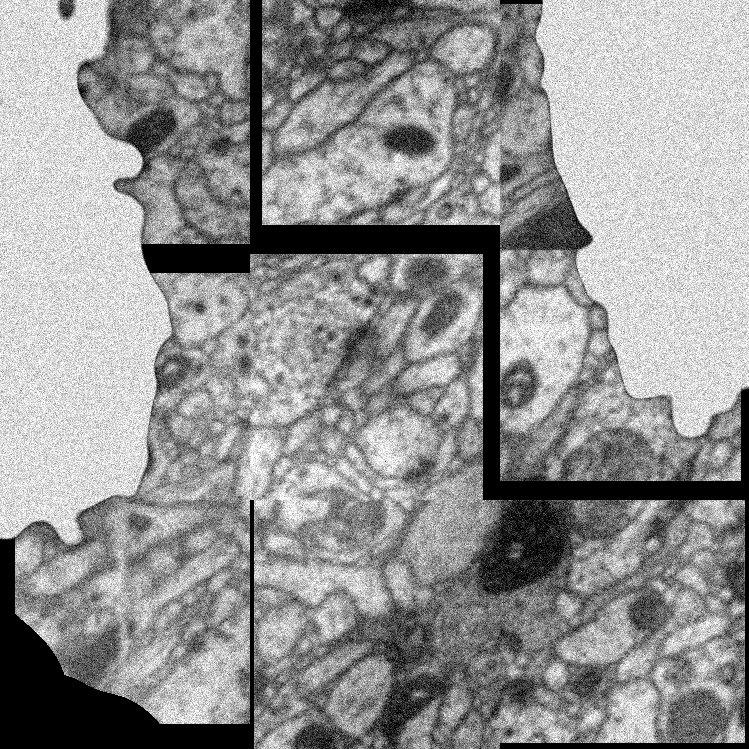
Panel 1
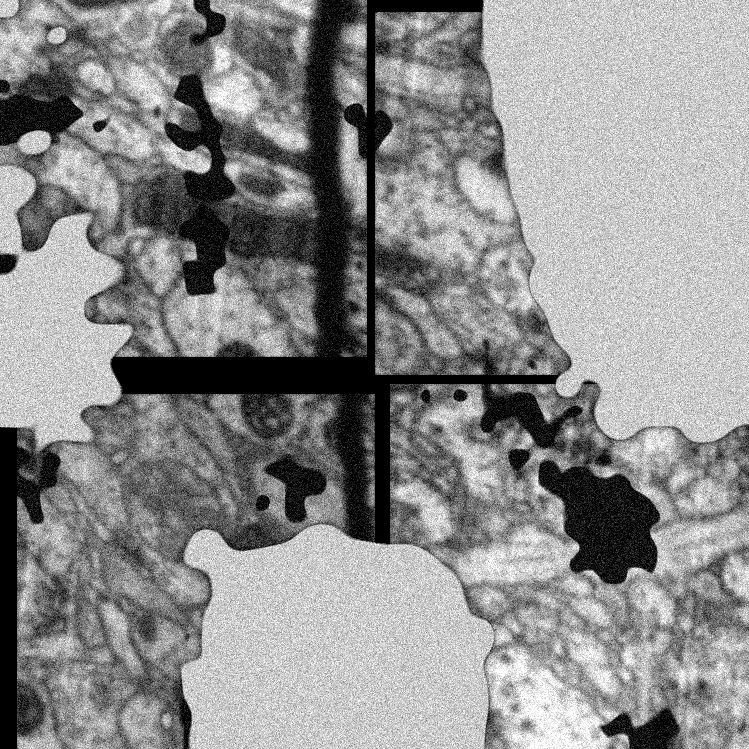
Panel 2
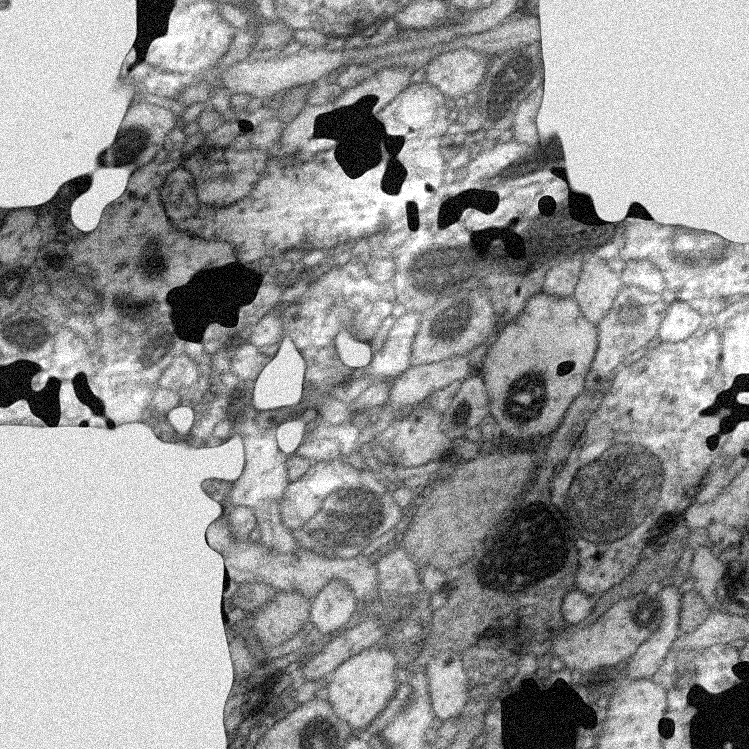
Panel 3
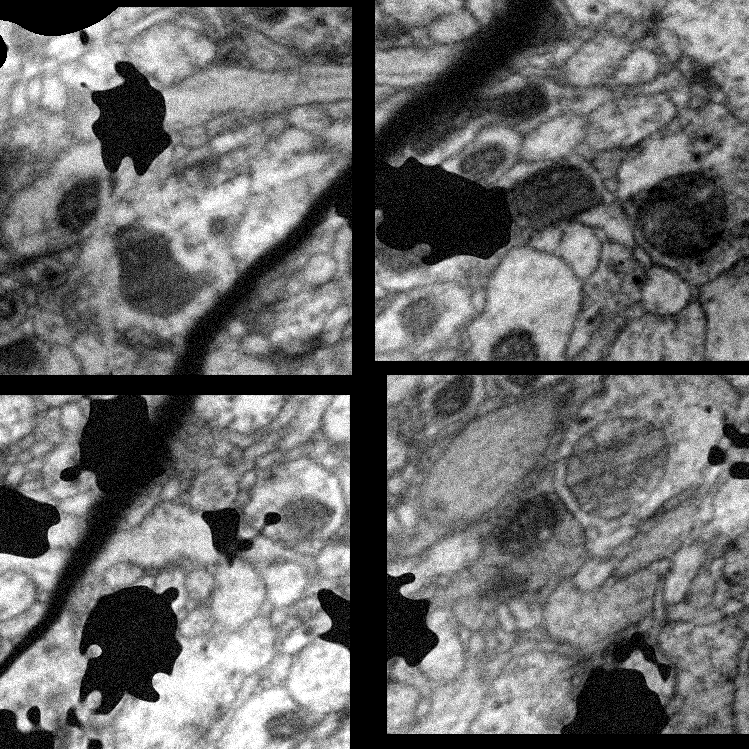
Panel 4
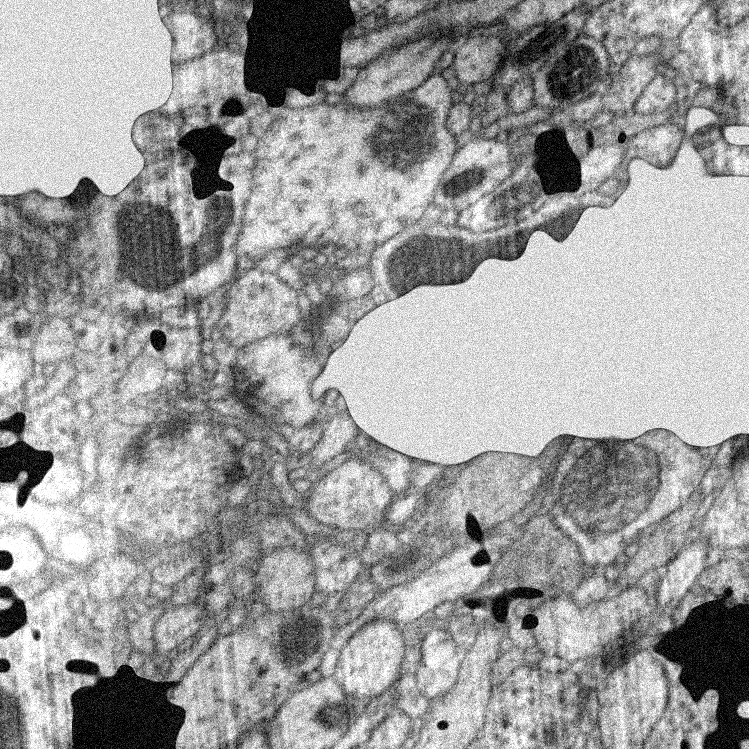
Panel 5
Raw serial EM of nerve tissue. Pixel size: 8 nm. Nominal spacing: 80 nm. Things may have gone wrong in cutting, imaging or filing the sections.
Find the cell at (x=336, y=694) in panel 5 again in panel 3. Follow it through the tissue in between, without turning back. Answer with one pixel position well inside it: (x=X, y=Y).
(x=297, y=748)

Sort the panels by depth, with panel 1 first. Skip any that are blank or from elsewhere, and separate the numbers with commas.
1, 3, 2, 4, 5

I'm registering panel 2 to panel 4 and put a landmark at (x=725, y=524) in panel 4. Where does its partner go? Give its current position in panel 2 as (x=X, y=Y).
(x=66, y=561)

